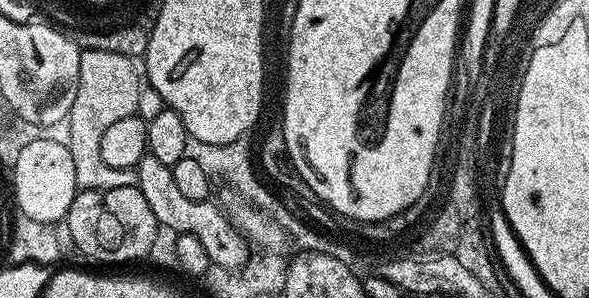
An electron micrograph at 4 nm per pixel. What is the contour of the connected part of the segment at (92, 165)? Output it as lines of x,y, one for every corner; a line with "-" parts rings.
81,51
78,92
67,119
67,145
71,160
75,160
78,190
110,190
137,181
136,169
111,168
111,164
103,164
103,156
99,156
99,140
103,140
103,132
107,132
111,124
123,120
123,116
131,116
140,111
143,78
138,67
136,70
133,66
136,66
134,59
115,52

